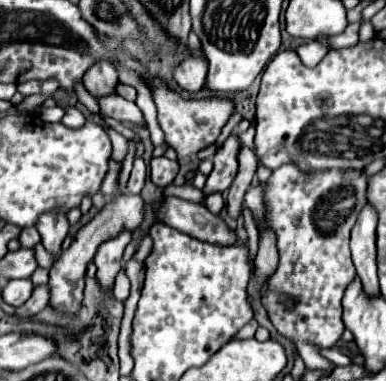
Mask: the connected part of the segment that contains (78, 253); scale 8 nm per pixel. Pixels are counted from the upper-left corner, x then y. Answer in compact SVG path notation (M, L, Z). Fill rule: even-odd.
M123 194L121 198L115 198L113 202L105 204L105 208L87 224L83 226L75 240L71 242L69 250L65 250L57 260L55 264L51 266L49 270L49 286L51 286L51 300L49 304L57 310L65 310L65 312L71 312L71 314L77 314L79 312L79 306L81 306L81 300L83 300L83 288L85 288L85 268L87 264L93 260L95 256L95 250L101 242L117 236L123 228L129 228L129 230L135 230L143 220L143 200L141 196L133 196L133 194Z

